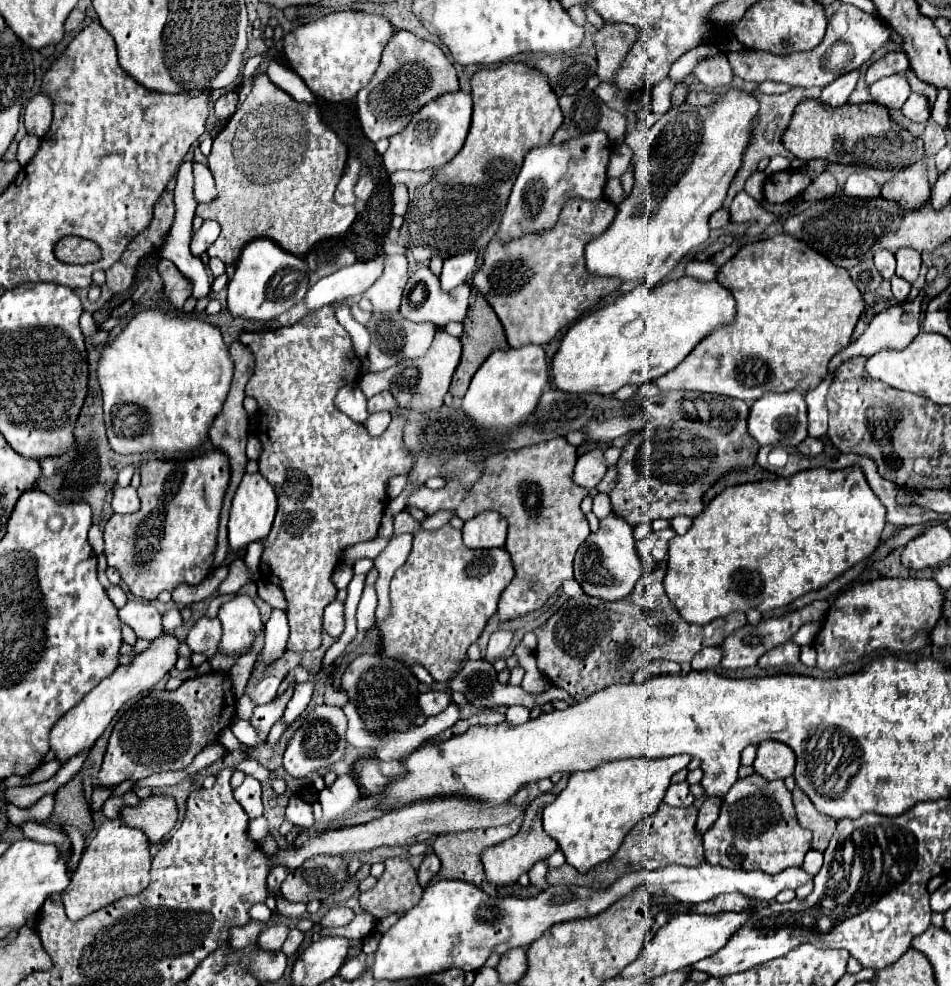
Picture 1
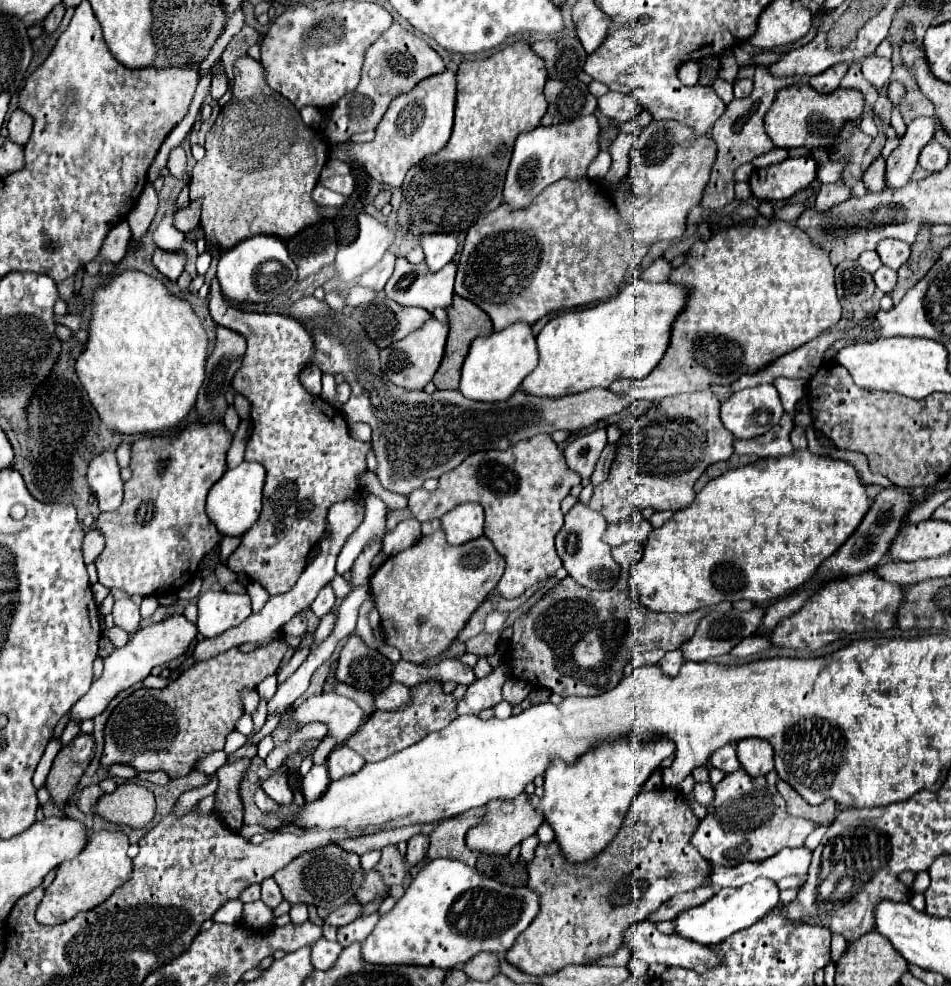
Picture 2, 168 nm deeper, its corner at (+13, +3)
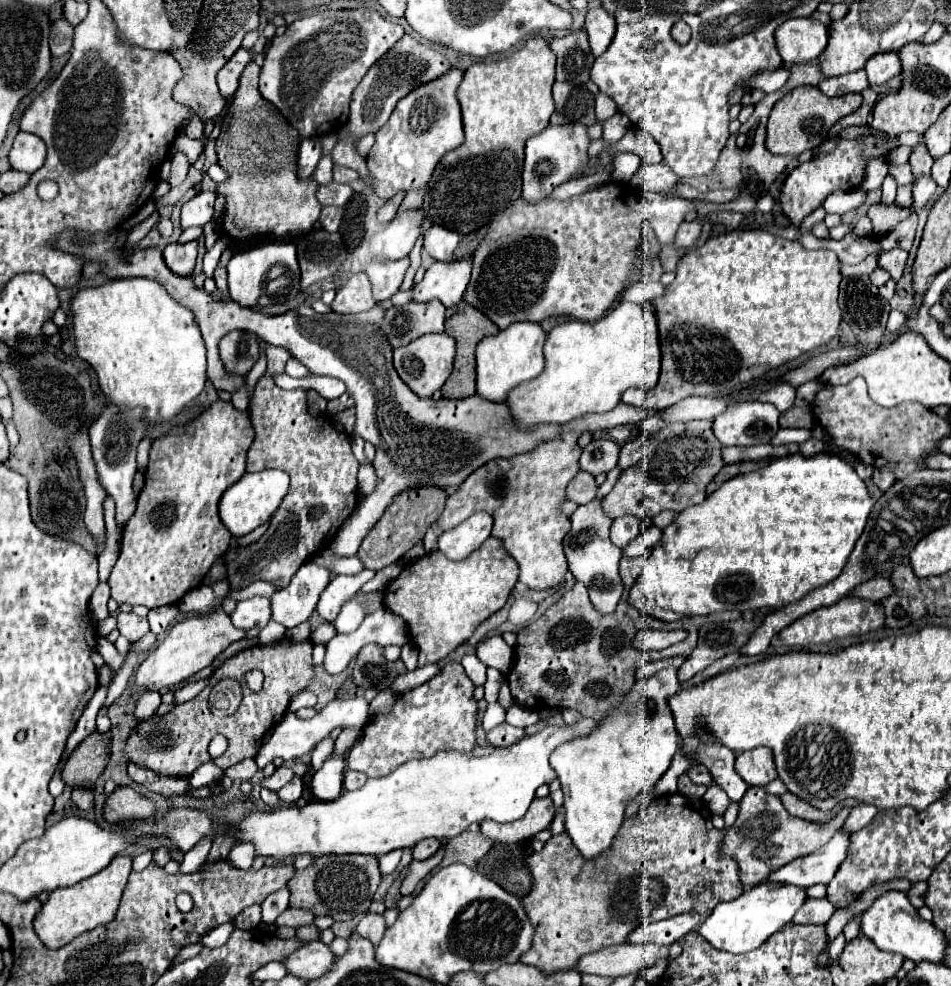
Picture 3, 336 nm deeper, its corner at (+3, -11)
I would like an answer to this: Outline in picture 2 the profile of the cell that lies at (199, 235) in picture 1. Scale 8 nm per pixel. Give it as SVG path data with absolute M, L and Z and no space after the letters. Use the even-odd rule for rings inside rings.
M199 200L189 202L189 206L179 208L179 210L175 212L173 224L175 224L175 228L179 228L181 232L189 232L189 230L193 230L193 228L199 226L199 214L201 214L201 202L199 202Z

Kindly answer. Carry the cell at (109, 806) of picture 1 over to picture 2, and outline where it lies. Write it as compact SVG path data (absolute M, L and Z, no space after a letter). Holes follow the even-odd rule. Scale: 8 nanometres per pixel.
M87 786L79 792L79 798L77 798L77 806L83 814L93 814L93 806L95 802L99 800L99 796L103 794L103 790L99 786Z

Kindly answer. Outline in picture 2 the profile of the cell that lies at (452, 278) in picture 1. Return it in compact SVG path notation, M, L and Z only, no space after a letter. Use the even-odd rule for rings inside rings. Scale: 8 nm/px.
M421 234L421 248L425 252L425 262L431 272L441 270L453 260L457 252L457 238L453 234Z

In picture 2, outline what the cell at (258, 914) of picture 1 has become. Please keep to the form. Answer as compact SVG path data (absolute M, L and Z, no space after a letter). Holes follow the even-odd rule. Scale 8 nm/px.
M231 900L231 902L223 904L223 908L219 908L211 920L223 922L223 924L233 924L233 922L241 920L241 912L243 912L243 904L239 904L239 900Z

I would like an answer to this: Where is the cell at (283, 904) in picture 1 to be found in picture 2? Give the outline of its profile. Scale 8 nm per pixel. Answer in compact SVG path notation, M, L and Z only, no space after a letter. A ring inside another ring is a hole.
M265 878L265 880L261 882L261 900L263 900L269 908L275 908L275 906L283 900L281 890L279 890L279 886L277 886L277 882L275 882L273 878Z

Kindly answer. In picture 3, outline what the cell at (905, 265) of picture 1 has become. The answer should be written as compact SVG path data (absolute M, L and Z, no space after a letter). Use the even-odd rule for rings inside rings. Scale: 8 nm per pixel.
M897 248L889 250L889 252L883 252L881 258L879 258L879 266L885 268L895 282L901 280L905 264L907 264L907 252L905 250L897 250Z

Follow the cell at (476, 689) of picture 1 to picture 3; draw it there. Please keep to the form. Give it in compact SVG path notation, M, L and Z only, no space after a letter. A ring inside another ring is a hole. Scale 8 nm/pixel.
M427 664L427 666L423 666L423 668L413 670L413 672L405 672L405 674L401 674L401 676L395 678L391 690L397 692L397 694L403 694L403 692L407 692L407 690L413 690L413 688L417 688L417 686L429 682L429 680L435 678L439 672L441 672L441 668L439 668L437 664Z

